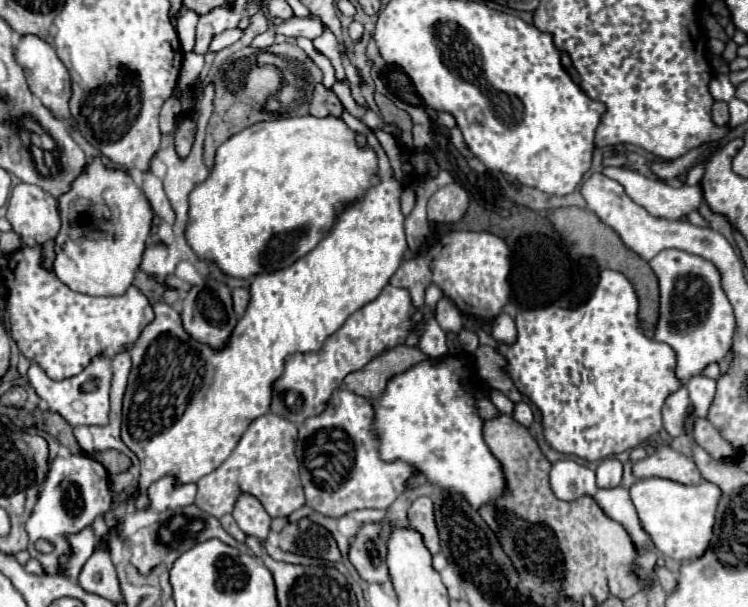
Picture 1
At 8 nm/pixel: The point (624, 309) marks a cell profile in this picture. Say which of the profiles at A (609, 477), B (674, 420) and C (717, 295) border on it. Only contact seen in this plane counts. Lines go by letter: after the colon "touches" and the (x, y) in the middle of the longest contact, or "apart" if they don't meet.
A: touches (606, 458)
B: touches (663, 405)
C: touches (675, 354)

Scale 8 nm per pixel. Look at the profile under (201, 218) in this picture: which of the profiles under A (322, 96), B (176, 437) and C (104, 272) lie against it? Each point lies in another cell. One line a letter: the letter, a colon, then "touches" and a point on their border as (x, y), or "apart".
A: touches (324, 116)
B: touches (335, 219)
C: apart

